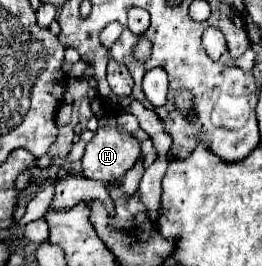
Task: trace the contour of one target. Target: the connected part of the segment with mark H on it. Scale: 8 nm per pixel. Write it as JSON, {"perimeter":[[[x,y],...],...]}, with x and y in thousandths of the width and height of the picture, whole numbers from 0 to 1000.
{"perimeter":[[[393,436],[378,444],[378,481],[363,496],[363,519],[332,541],[324,556],[324,586],[317,586],[317,662],[347,669],[347,677],[401,677],[408,699],[431,699],[454,684],[454,669],[469,669],[538,594],[538,556],[531,556],[531,526],[508,519],[500,504],[469,504],[447,496],[447,459],[439,436]]]}

